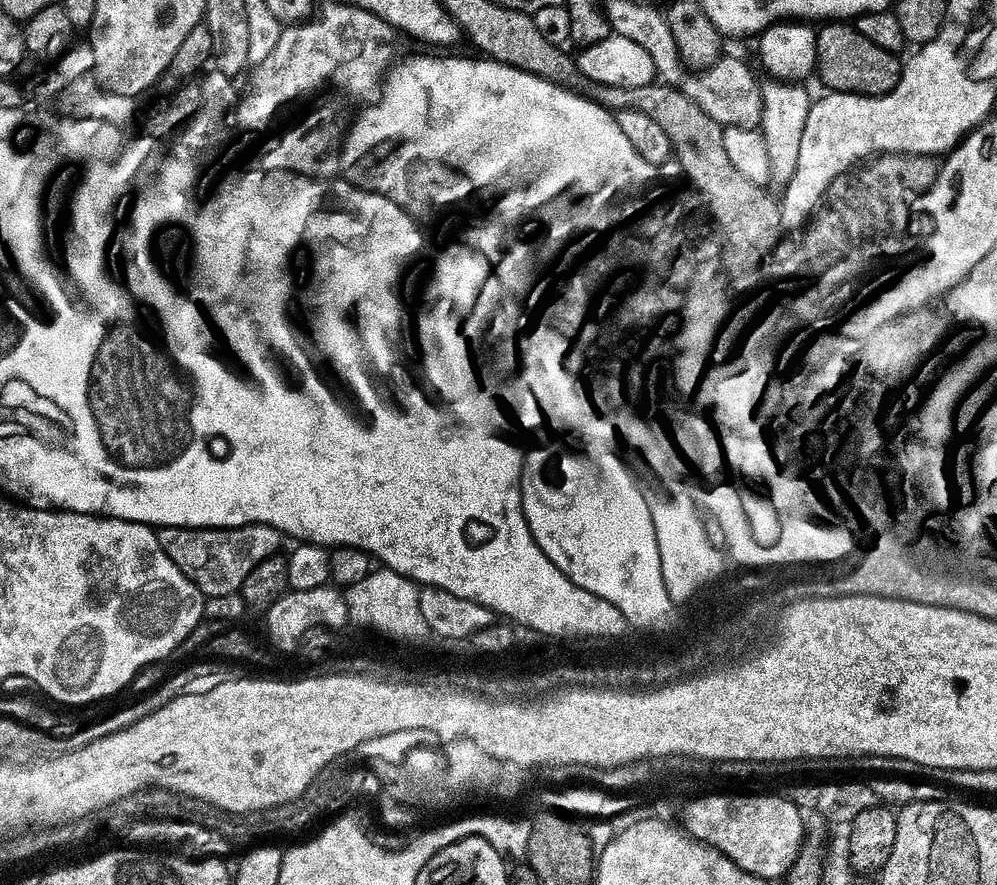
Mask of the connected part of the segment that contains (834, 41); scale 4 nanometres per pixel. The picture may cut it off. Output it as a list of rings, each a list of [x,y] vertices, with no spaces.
[[[828,22],[817,31],[816,72],[818,79],[828,87],[829,93],[845,92],[847,96],[888,96],[900,85],[902,60],[899,55],[882,50],[881,46],[876,46],[869,38],[863,37],[851,23]]]

